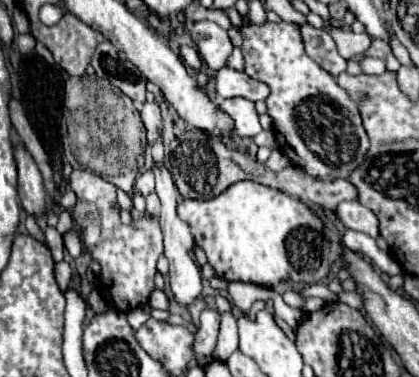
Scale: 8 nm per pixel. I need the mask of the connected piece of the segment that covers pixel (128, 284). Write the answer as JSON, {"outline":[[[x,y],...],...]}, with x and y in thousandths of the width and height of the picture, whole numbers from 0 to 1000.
{"outline":[[[174,454],[169,475],[165,475],[169,501],[184,517],[184,544],[174,554],[174,576],[189,597],[198,645],[208,655],[208,666],[222,676],[227,692],[241,698],[241,724],[236,740],[246,745],[251,767],[265,782],[265,798],[274,809],[274,820],[284,825],[308,825],[322,820],[341,804],[351,804],[356,777],[370,767],[365,761],[365,735],[375,724],[375,687],[389,671],[389,634],[384,634],[384,607],[379,607],[379,586],[375,581],[317,581],[313,597],[294,597],[284,581],[284,554],[270,549],[274,538],[274,491],[265,491],[260,480],[241,475],[236,464],[217,459],[217,454]]]}

